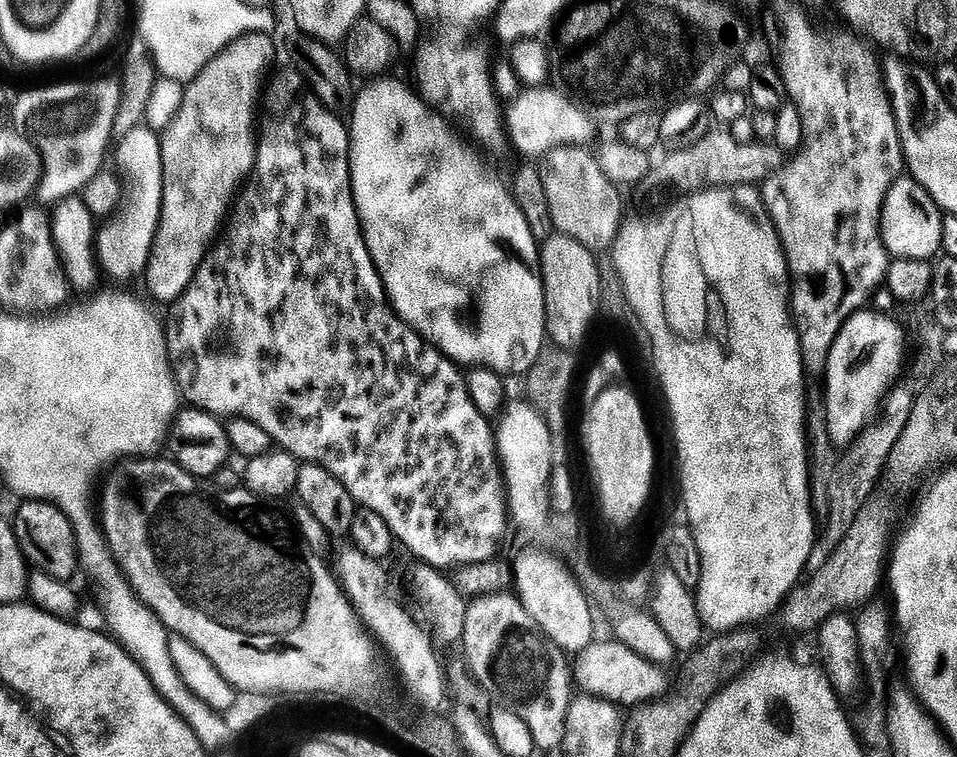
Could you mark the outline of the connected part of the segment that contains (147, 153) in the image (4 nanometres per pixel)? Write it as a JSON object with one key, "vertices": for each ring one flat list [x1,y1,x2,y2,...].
{"vertices":[[141,126,130,131,114,148,116,164,122,177,122,199,119,207,99,225,94,236,95,259,98,268,112,280,132,280,141,275,148,266,150,250,160,229,162,210,162,150,160,136,148,127]]}

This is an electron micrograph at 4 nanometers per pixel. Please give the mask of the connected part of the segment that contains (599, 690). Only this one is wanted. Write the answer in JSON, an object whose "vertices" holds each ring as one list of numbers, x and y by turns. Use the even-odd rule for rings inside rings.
{"vertices":[[593,642,585,652,579,653,577,660,580,661,577,664,575,661,574,664,575,683,579,687,581,684,588,691,585,693,591,697,609,700,612,704,632,710,639,705,650,704,669,695,670,684,668,688,668,676,663,672,665,669,640,657,625,645,617,642,610,644]]}

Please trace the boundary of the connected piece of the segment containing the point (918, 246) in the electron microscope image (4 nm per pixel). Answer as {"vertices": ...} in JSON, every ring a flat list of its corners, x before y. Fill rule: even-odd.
{"vertices":[[901,175,889,184,880,209,880,238,884,242,884,247,888,249,889,257,931,261,941,251,940,221,936,203,911,176]]}

